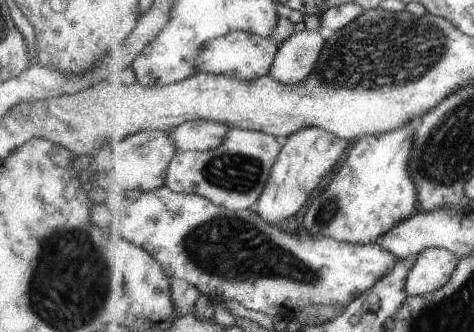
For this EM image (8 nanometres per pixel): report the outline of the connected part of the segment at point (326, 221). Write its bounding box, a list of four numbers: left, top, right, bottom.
[300,121,419,246]

